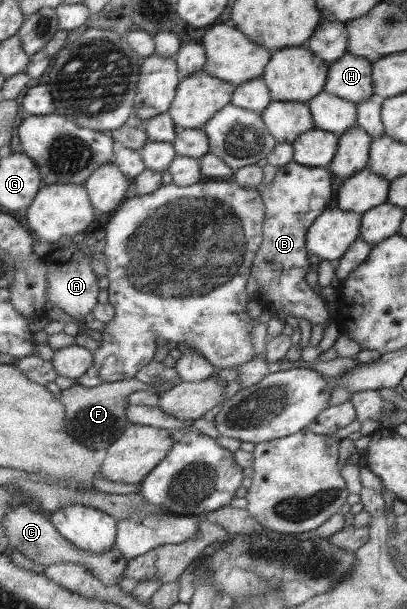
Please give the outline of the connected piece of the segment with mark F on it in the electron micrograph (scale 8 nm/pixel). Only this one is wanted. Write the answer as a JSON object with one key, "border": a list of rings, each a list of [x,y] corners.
{"border":[[[128,378],[115,382],[104,382],[104,384],[93,388],[86,388],[74,385],[72,388],[61,392],[57,397],[65,405],[65,428],[70,435],[73,435],[79,442],[85,444],[90,449],[106,449],[113,444],[124,433],[126,427],[130,425],[130,420],[126,417],[126,410],[129,404],[129,395],[146,391],[149,394],[161,395],[152,383],[145,383],[139,378]]]}

